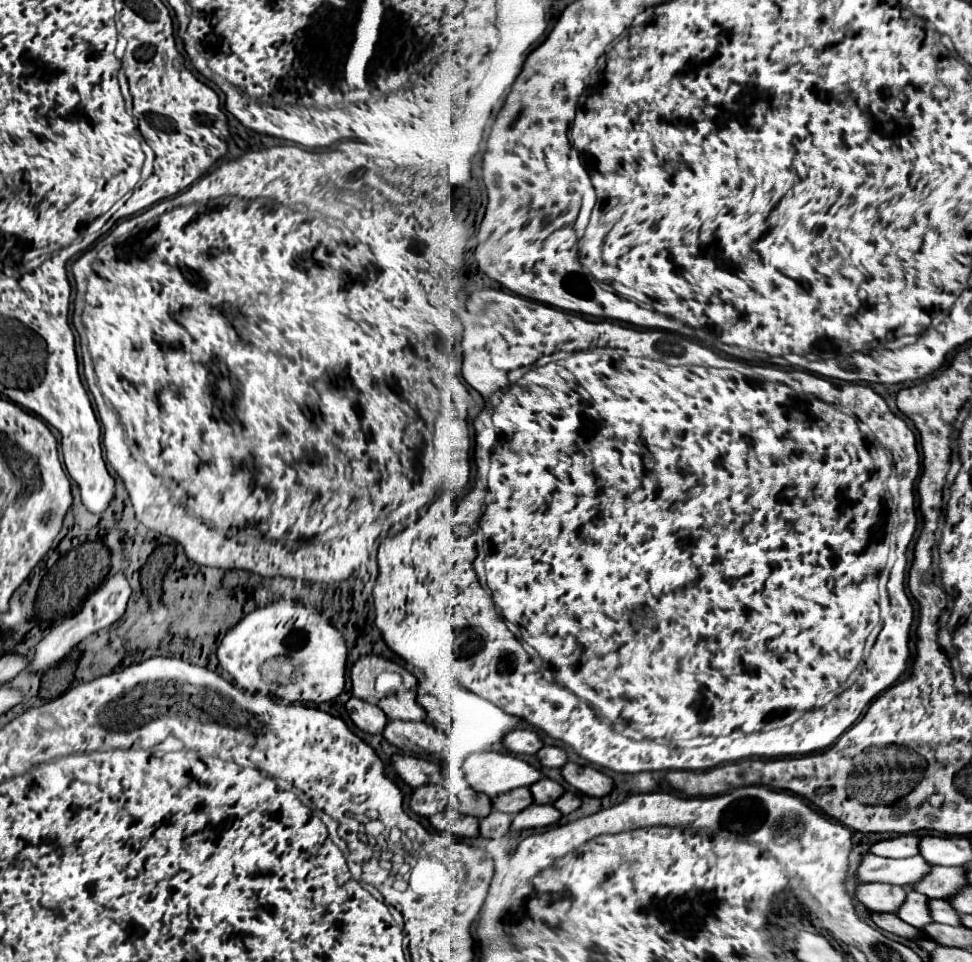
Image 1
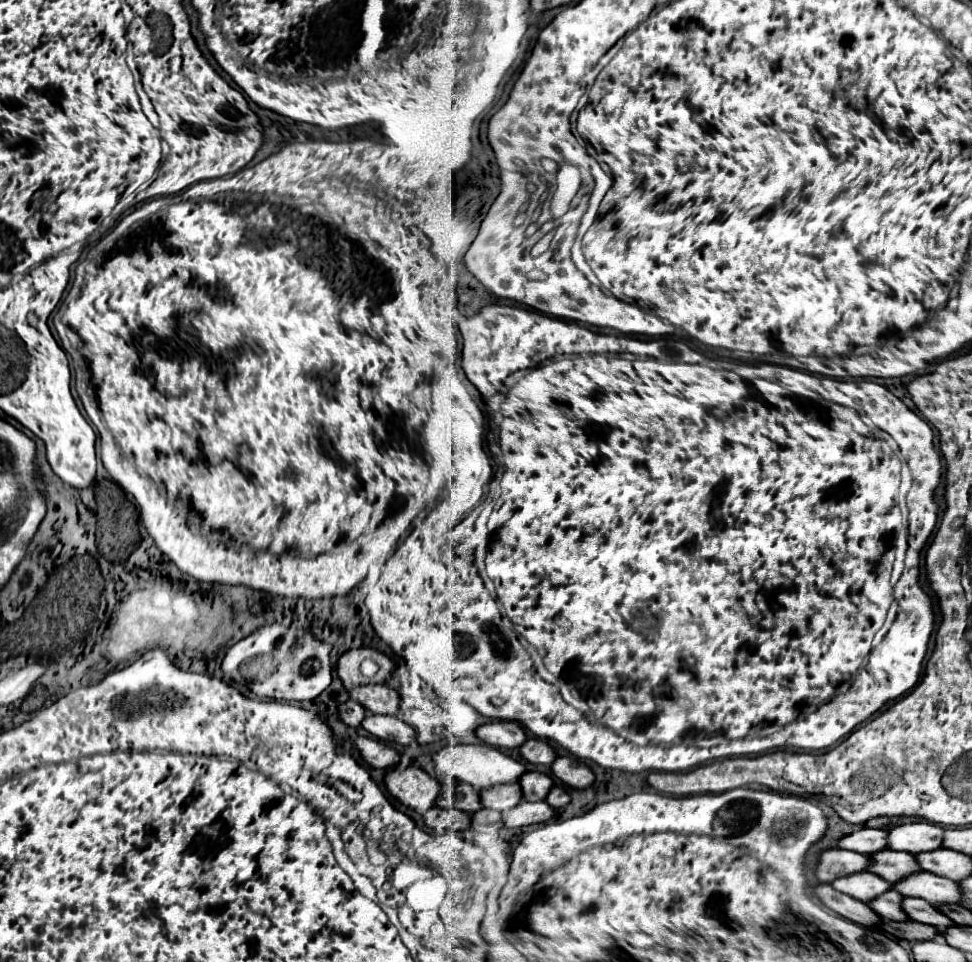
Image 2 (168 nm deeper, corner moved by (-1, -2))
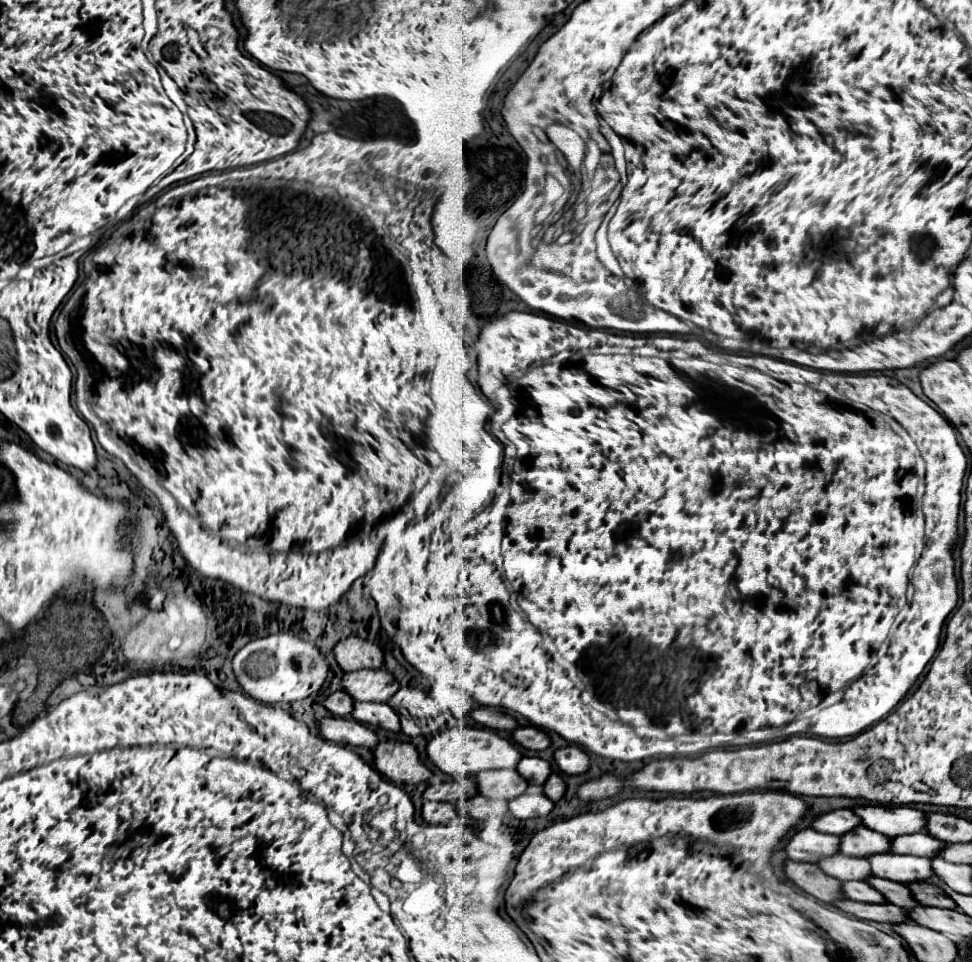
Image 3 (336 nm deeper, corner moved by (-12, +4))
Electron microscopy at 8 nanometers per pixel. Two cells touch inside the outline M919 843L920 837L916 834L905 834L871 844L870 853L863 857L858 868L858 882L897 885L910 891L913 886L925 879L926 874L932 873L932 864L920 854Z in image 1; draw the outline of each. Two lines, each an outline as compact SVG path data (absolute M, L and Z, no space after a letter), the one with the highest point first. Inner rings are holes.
M905 834L894 836L876 844L871 844L870 852L874 855L903 859L920 855L920 837L916 834Z
M871 852L863 857L857 872L860 884L885 883L897 885L906 891L910 891L929 873L932 873L932 864L928 863L921 854L893 859L877 856Z

